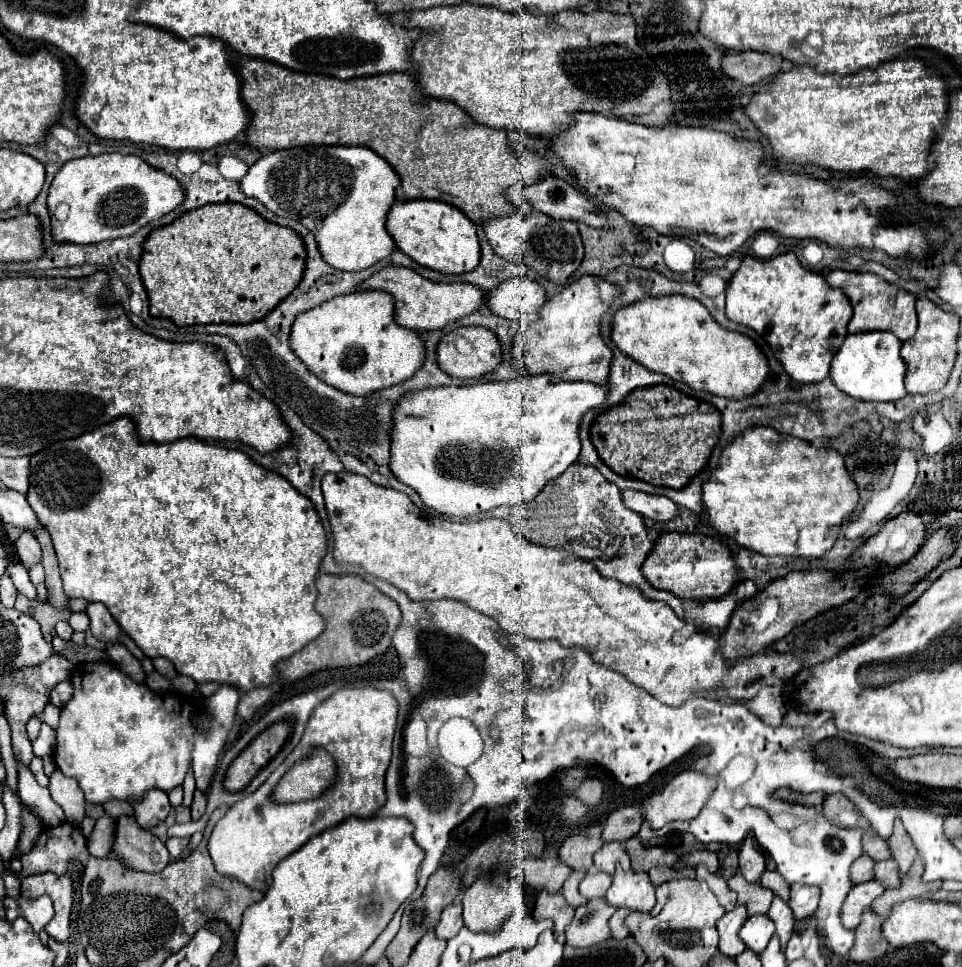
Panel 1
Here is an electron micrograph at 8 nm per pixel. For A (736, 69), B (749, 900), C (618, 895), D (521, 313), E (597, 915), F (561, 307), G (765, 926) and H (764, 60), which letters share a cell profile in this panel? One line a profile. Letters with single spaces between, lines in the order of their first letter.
A H
B
C
D
E
F
G

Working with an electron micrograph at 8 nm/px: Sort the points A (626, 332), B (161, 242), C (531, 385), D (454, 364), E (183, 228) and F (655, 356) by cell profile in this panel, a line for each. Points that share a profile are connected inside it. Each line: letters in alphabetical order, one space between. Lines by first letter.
A F
B E
C
D

